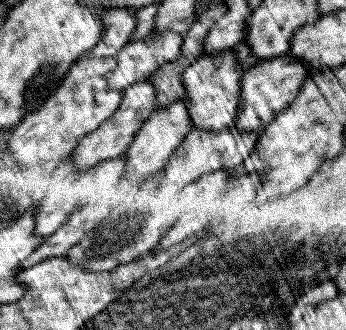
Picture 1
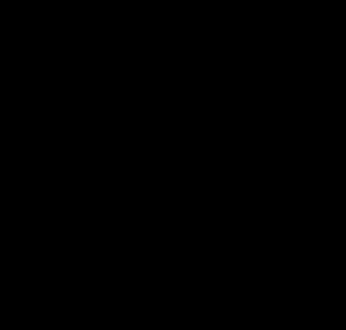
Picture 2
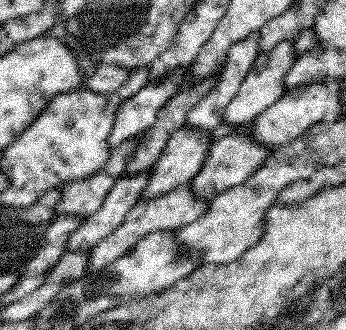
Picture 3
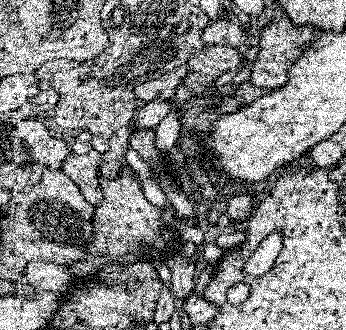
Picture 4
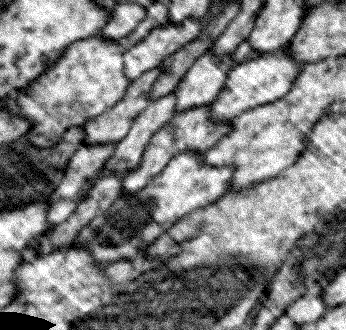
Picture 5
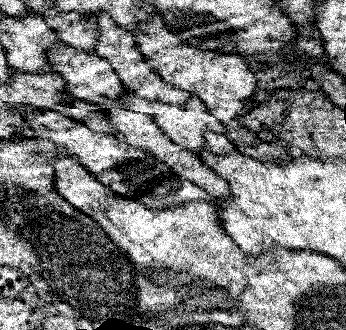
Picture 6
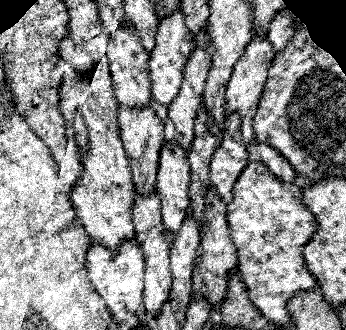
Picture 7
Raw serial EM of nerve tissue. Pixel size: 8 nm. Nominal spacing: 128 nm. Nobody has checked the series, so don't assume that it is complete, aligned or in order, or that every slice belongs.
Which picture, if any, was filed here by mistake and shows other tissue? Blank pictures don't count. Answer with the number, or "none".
4

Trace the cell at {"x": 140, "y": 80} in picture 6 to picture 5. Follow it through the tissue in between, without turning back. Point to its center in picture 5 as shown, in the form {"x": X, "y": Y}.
{"x": 111, "y": 127}

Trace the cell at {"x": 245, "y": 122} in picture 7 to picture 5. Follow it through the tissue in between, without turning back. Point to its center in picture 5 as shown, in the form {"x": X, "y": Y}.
{"x": 193, "y": 0}

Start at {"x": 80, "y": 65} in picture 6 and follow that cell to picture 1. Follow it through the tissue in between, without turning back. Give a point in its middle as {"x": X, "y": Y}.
{"x": 151, "y": 147}

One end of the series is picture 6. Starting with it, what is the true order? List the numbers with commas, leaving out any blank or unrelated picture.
6, 1, 5, 3, 7

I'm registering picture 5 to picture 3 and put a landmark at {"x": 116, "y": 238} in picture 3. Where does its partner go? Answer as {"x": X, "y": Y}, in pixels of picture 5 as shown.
{"x": 125, "y": 181}

